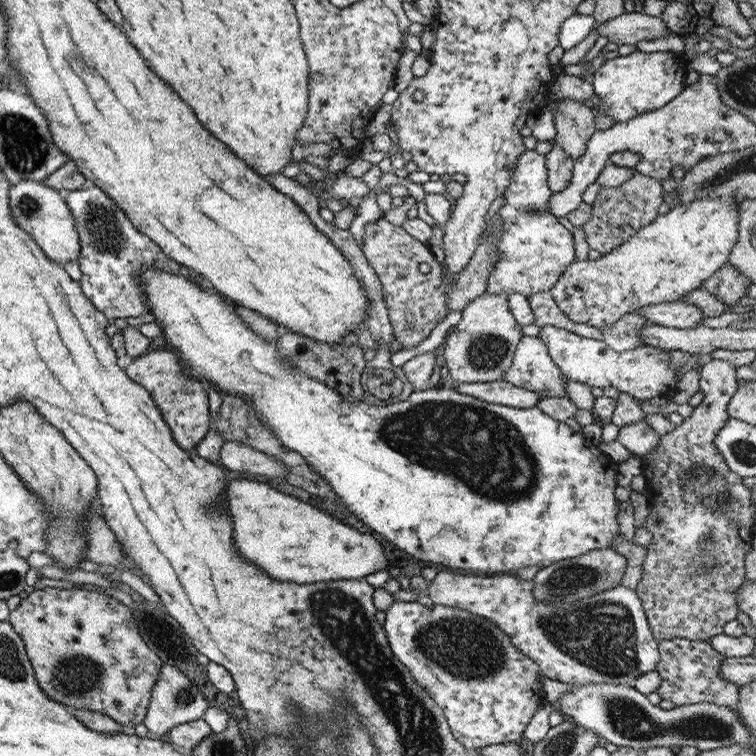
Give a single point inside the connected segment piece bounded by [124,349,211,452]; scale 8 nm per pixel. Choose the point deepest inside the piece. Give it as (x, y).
(183, 401)

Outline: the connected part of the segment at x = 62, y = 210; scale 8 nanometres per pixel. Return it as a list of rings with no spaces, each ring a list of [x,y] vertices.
[[[23,180],[9,186],[8,201],[16,224],[38,243],[49,259],[60,266],[68,261],[78,262],[80,240],[74,216],[56,189],[35,180]]]

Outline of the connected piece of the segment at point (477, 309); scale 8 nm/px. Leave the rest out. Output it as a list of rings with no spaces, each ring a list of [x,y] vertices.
[[[484,293],[464,306],[460,322],[445,338],[444,360],[451,378],[462,383],[481,383],[502,380],[504,371],[512,365],[514,353],[523,337],[508,307],[508,293]]]

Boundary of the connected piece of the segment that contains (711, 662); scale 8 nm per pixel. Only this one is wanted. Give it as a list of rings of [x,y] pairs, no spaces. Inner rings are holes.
[[[672,638],[658,641],[659,661],[656,671],[659,672],[662,683],[658,687],[658,694],[663,698],[664,704],[671,706],[688,706],[700,702],[710,702],[716,706],[732,708],[739,724],[744,726],[743,718],[738,710],[739,687],[736,683],[724,679],[720,675],[720,664],[727,657],[710,644],[703,640],[688,640]]]

